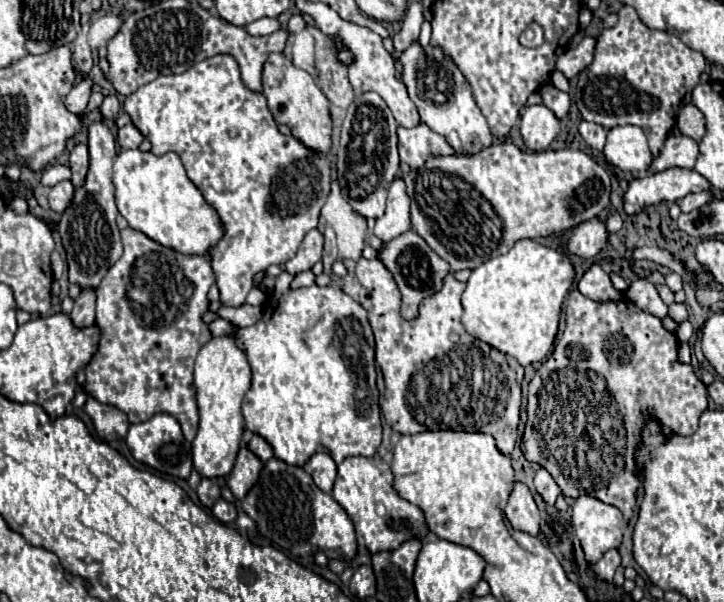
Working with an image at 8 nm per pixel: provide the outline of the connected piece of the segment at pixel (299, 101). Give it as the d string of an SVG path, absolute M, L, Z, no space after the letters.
M270 54L270 58L264 64L262 84L264 84L264 96L268 100L268 108L274 116L274 120L278 124L290 126L292 136L298 138L306 148L326 156L328 150L332 148L330 102L318 88L316 80L308 72L296 68L282 54Z

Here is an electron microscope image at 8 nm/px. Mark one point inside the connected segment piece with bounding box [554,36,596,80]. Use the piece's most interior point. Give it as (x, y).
(571, 63)

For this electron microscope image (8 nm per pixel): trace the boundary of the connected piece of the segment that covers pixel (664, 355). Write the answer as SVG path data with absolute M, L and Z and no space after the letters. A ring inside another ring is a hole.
M572 290L568 294L568 302L566 302L566 328L562 332L562 336L558 338L556 346L554 346L554 352L552 356L546 360L546 364L542 364L538 370L536 370L536 376L534 380L530 382L530 394L528 394L528 420L526 420L526 430L524 430L524 436L522 436L522 454L524 458L530 462L530 464L538 464L542 468L546 468L550 472L550 476L554 478L554 482L560 486L562 494L564 496L570 496L570 498L578 498L578 496L594 496L606 504L612 504L616 506L624 520L628 522L634 514L634 508L636 508L636 490L640 486L640 472L636 470L636 448L640 444L640 436L642 436L642 428L646 422L658 422L660 428L666 428L666 434L668 436L690 436L698 430L698 418L700 414L706 410L708 406L708 394L706 394L706 386L698 380L698 376L694 374L694 368L692 366L686 366L682 362L678 362L678 338L674 334L670 334L664 326L662 326L662 320L640 310L634 302L630 300L616 300L616 302L596 302L596 300L590 300L586 296L582 296L578 290ZM624 336L628 338L632 350L630 350L630 356L624 356Z

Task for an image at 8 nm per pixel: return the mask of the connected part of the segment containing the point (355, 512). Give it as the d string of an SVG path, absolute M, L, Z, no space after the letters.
M346 458L338 466L338 478L334 482L332 498L348 512L354 522L358 542L362 542L372 554L382 550L396 550L408 540L418 538L420 542L426 542L432 538L424 520L424 512L398 496L398 492L392 488L390 466L378 458Z

